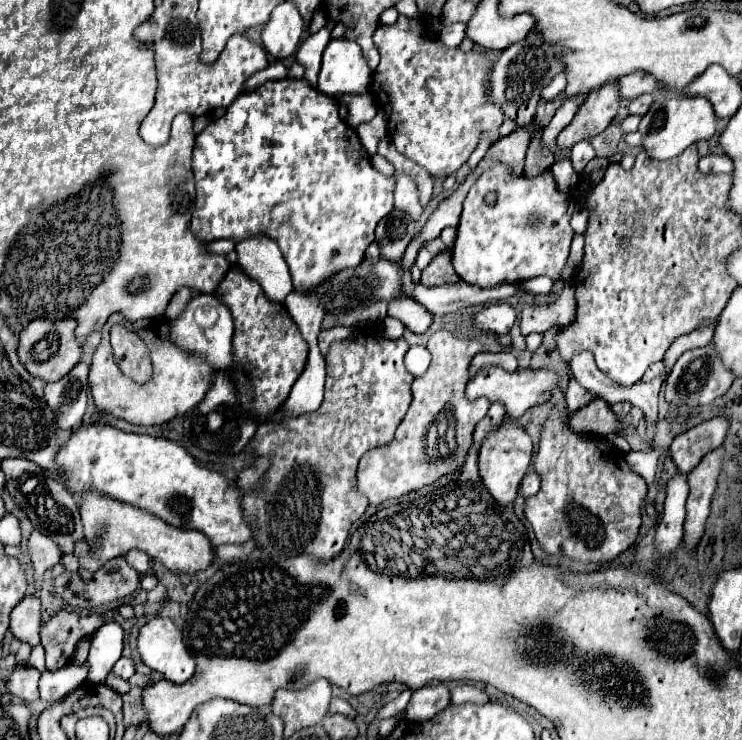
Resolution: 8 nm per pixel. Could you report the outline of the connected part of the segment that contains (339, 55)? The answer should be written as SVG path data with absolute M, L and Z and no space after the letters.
M338 38L330 40L318 76L320 92L340 98L346 94L368 94L372 82L372 70L368 68L360 46L354 40Z

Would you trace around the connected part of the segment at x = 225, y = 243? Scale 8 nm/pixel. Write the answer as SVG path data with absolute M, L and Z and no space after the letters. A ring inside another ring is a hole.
M216 240L216 242L208 244L208 250L216 252L216 254L228 254L234 250L234 242L232 240Z

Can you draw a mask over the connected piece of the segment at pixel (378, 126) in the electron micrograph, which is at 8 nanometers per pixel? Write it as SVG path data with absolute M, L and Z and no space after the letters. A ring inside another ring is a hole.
M378 110L376 116L374 116L370 122L360 124L360 126L356 128L362 146L366 148L366 152L368 152L370 156L376 154L376 144L378 144L378 140L380 140L382 136L386 136L386 120L388 120L386 112Z

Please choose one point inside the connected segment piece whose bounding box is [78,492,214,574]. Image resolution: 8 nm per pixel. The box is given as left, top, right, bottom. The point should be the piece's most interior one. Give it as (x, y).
(113, 527)

